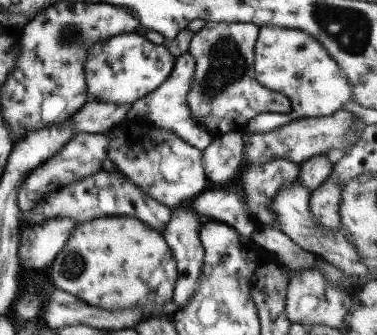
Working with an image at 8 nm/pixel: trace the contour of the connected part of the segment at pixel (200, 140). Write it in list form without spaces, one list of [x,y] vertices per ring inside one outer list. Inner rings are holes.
[[[184,53],[180,56],[175,57],[174,67],[172,67],[172,72],[168,74],[168,77],[163,81],[163,84],[160,85],[156,90],[145,94],[141,99],[138,99],[137,102],[132,103],[132,106],[125,113],[124,119],[118,123],[123,122],[151,122],[152,125],[156,127],[165,127],[168,131],[173,131],[182,141],[189,143],[192,147],[198,148],[202,151],[213,139],[213,136],[210,135],[205,129],[202,129],[191,117],[190,110],[186,106],[186,95],[190,91],[190,80],[192,79],[194,73],[194,58],[188,53]]]

